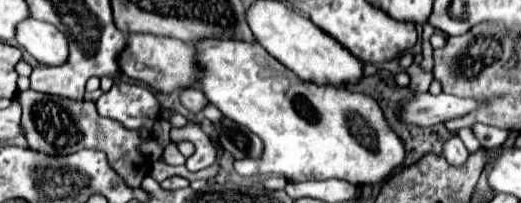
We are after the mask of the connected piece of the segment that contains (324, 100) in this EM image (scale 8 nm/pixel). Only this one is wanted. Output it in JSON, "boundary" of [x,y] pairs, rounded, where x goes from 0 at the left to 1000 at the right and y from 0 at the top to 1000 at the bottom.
{"boundary":[[[399,192],[376,212],[380,300],[388,320],[388,438],[430,576],[476,626],[507,695],[507,773],[464,783],[449,798],[449,833],[461,862],[541,862],[553,892],[568,882],[656,882],[672,911],[714,911],[741,892],[760,823],[779,783],[775,695],[745,616],[722,488],[699,458],[676,458],[668,438],[614,429],[580,399],[553,330],[530,300],[495,212],[461,212],[449,192],[422,202]]]}

